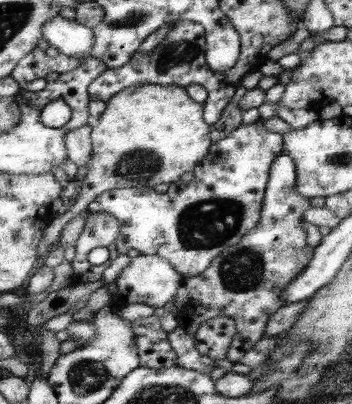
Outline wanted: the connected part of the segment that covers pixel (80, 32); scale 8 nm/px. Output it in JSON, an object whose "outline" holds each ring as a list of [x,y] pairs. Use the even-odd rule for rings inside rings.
{"outline":[[[55,16],[47,21],[43,26],[43,38],[49,42],[49,46],[54,46],[60,54],[66,56],[88,54],[95,44],[93,29],[61,16]]]}

